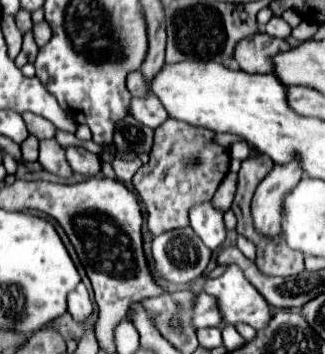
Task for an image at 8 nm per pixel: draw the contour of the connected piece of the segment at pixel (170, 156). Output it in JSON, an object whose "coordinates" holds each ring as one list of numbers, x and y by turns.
{"coordinates":[[167,119,155,129,155,143,149,161,133,175,133,187,147,211,147,225,153,235,171,229,189,227,189,209,213,197,219,183,229,171,229,153,213,141,215,133,193,127,175,119]]}

